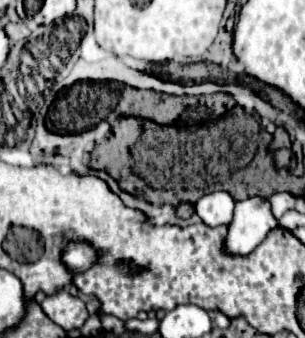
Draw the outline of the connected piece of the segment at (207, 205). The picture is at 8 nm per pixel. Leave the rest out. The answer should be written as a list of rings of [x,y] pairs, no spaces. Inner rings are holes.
[[[212,192],[212,194],[202,196],[194,204],[194,208],[206,226],[216,228],[216,226],[230,222],[232,212],[234,212],[234,204],[236,202],[232,200],[232,196],[228,192]]]

